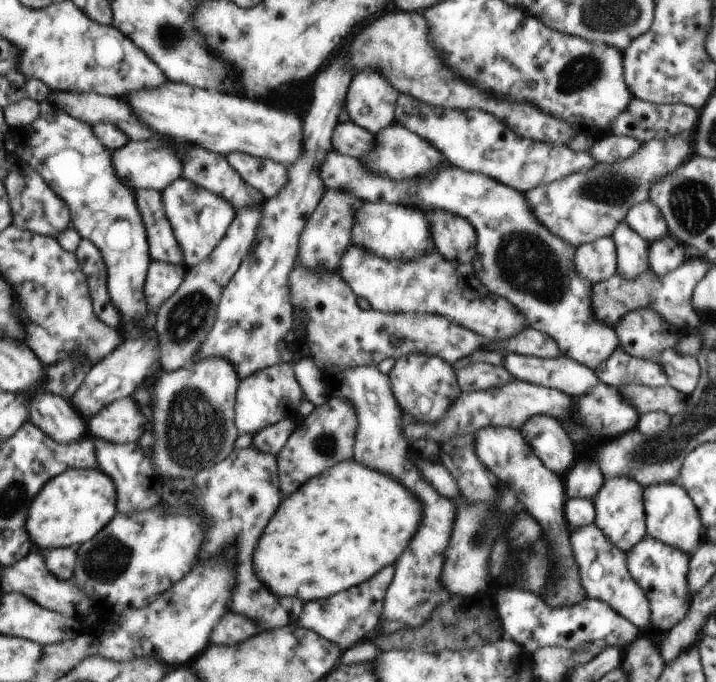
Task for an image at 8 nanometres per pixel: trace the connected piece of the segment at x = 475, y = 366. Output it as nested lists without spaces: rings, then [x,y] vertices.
[[[472,362],[462,368],[453,368],[458,378],[458,384],[464,392],[476,392],[479,390],[492,390],[500,388],[500,385],[508,384],[514,380],[514,376],[506,368]]]

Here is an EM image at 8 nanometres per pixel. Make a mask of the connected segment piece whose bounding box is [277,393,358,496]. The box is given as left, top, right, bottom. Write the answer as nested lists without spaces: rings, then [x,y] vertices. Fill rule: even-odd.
[[[328,394],[328,402],[314,410],[302,420],[282,446],[277,454],[278,476],[280,476],[280,490],[284,496],[294,494],[304,482],[326,472],[334,464],[352,458],[352,448],[356,442],[358,418],[352,402]]]

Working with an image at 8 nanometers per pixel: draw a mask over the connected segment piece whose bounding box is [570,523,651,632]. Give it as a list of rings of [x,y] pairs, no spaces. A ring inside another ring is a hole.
[[[594,523],[570,531],[570,548],[580,568],[580,584],[588,597],[604,601],[604,604],[622,614],[641,632],[651,625],[648,599],[644,589],[640,588],[628,570],[627,555],[616,548],[616,545],[612,544]]]

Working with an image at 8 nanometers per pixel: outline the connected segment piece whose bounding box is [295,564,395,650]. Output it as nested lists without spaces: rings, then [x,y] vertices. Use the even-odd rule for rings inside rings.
[[[385,566],[362,584],[352,586],[344,592],[329,596],[326,600],[308,602],[302,608],[302,614],[295,624],[314,631],[316,634],[332,640],[341,650],[346,650],[356,643],[370,641],[375,637],[375,628],[380,623],[384,596],[395,573],[395,566]]]

